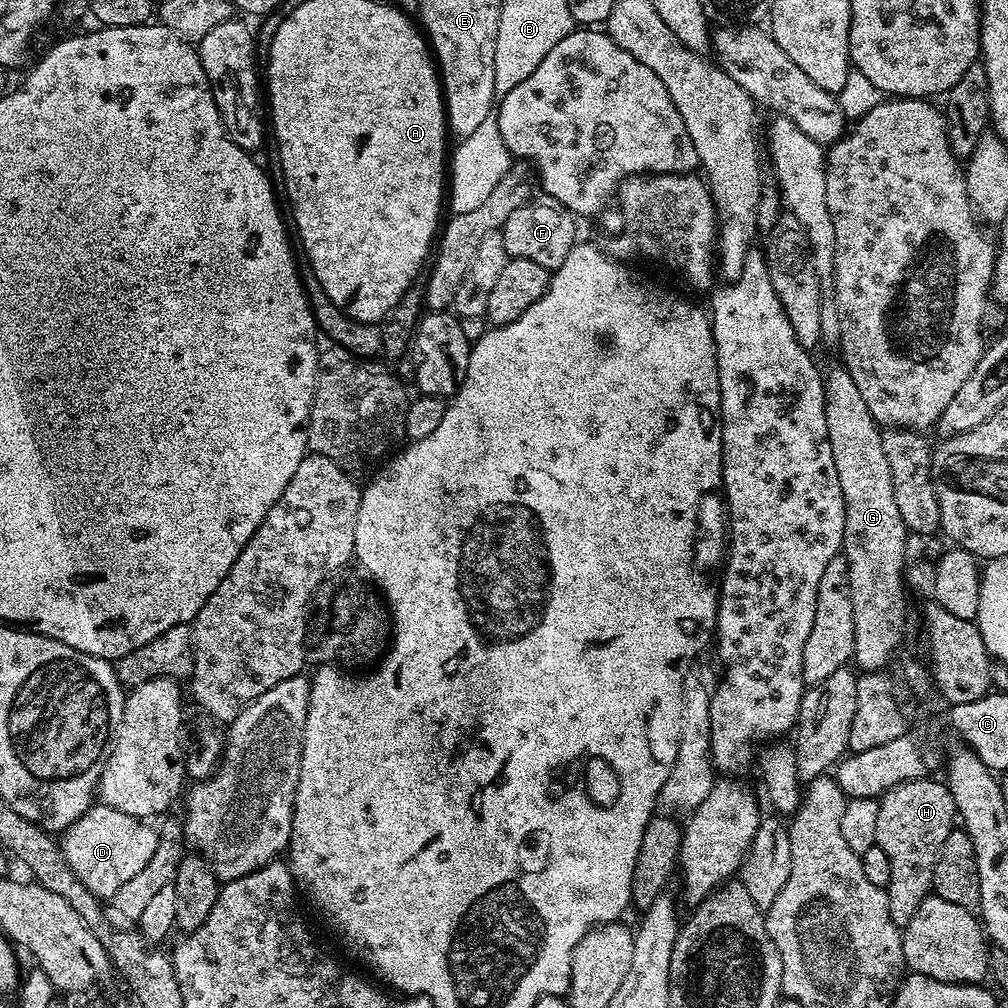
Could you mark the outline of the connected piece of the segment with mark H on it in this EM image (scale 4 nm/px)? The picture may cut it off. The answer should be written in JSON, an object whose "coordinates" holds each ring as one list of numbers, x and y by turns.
{"coordinates":[[921,778,908,780,888,789,879,797,876,847,890,858,890,882,886,889,890,918,899,929,914,918,918,906,932,892,932,871,942,842,954,831,957,819,954,798,950,798,947,783]]}

